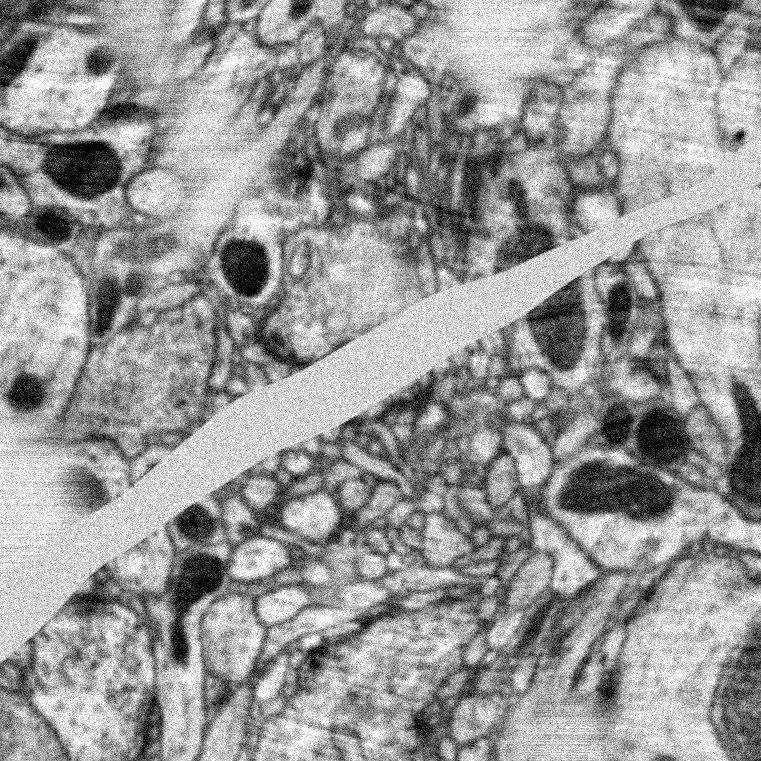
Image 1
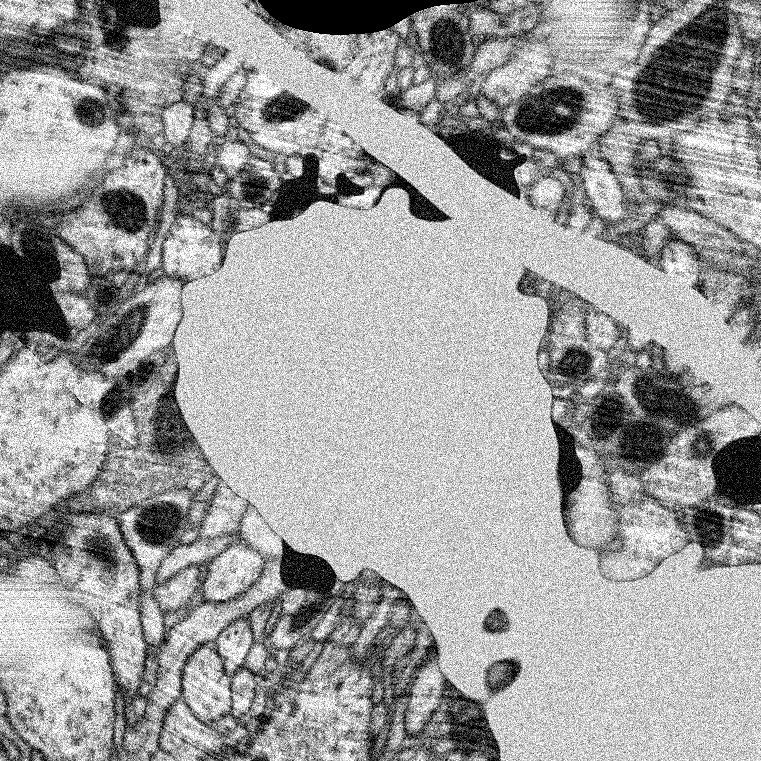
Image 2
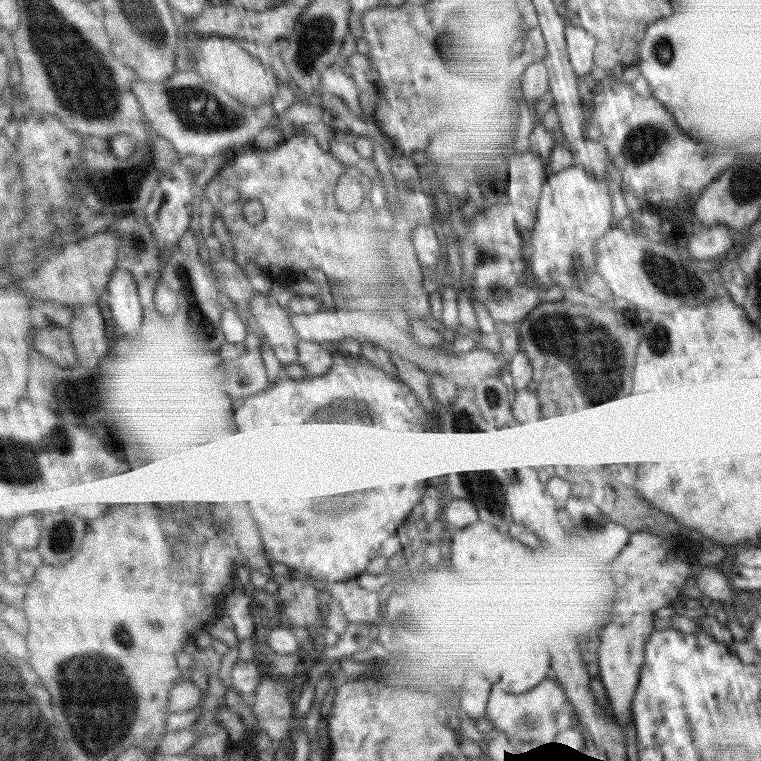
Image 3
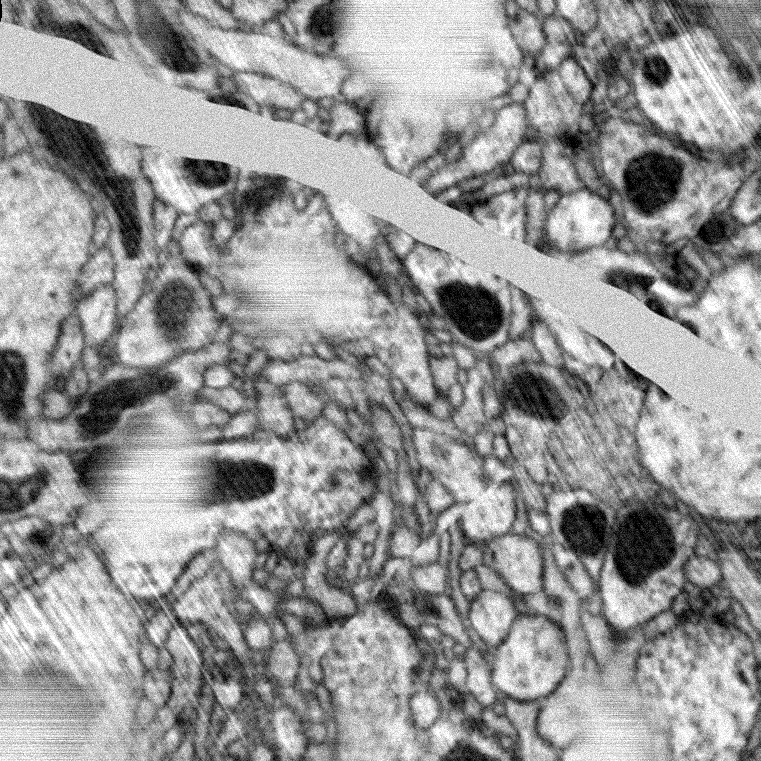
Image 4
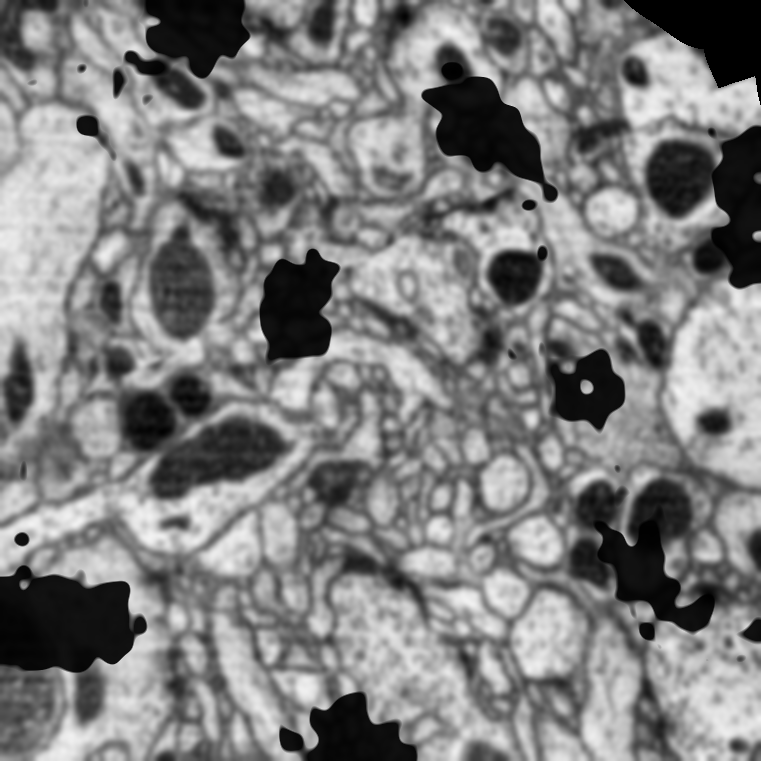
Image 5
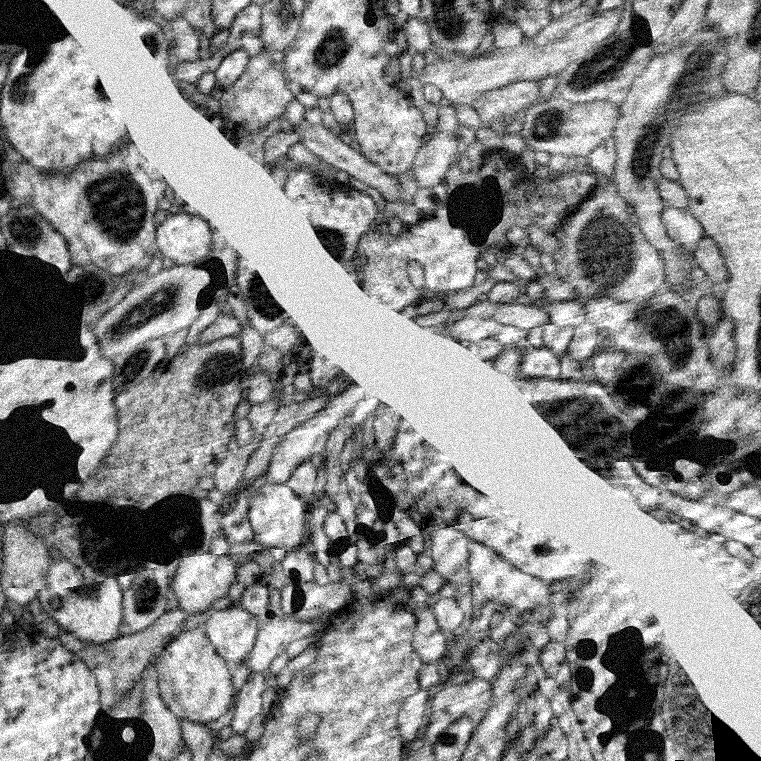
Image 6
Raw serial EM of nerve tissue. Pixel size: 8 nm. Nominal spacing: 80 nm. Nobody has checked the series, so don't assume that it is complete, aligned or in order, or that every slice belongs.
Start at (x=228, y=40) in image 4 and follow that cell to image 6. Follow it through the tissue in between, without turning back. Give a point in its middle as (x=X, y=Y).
(x=459, y=81)

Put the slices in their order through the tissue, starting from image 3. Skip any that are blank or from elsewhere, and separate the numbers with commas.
3, 2, 4, 6, 5, 1

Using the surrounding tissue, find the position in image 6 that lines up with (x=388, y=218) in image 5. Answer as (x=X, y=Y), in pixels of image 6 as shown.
(x=394, y=191)

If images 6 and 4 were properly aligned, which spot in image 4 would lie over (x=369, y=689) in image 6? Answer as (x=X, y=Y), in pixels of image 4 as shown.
(x=367, y=678)

